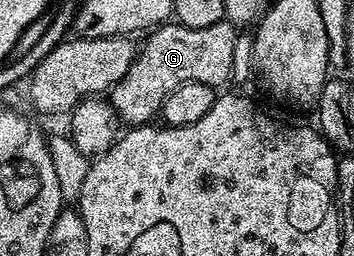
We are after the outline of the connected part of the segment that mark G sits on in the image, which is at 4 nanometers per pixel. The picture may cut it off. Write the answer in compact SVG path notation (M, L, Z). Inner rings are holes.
M225 19L214 27L186 27L179 23L157 25L147 34L148 42L139 46L130 71L110 90L110 104L117 118L125 126L139 127L149 124L152 116L159 114L169 93L191 81L213 87L229 84L234 60L234 45L238 36L237 26Z

